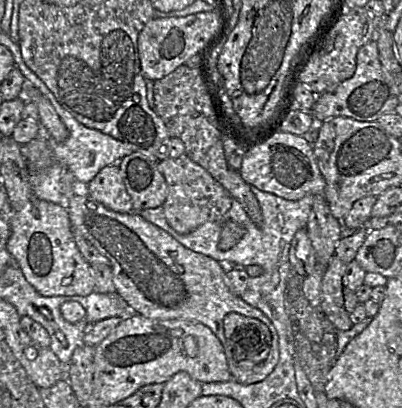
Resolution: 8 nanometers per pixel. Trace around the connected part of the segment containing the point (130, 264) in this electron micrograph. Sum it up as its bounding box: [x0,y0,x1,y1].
[66,193,271,365]

